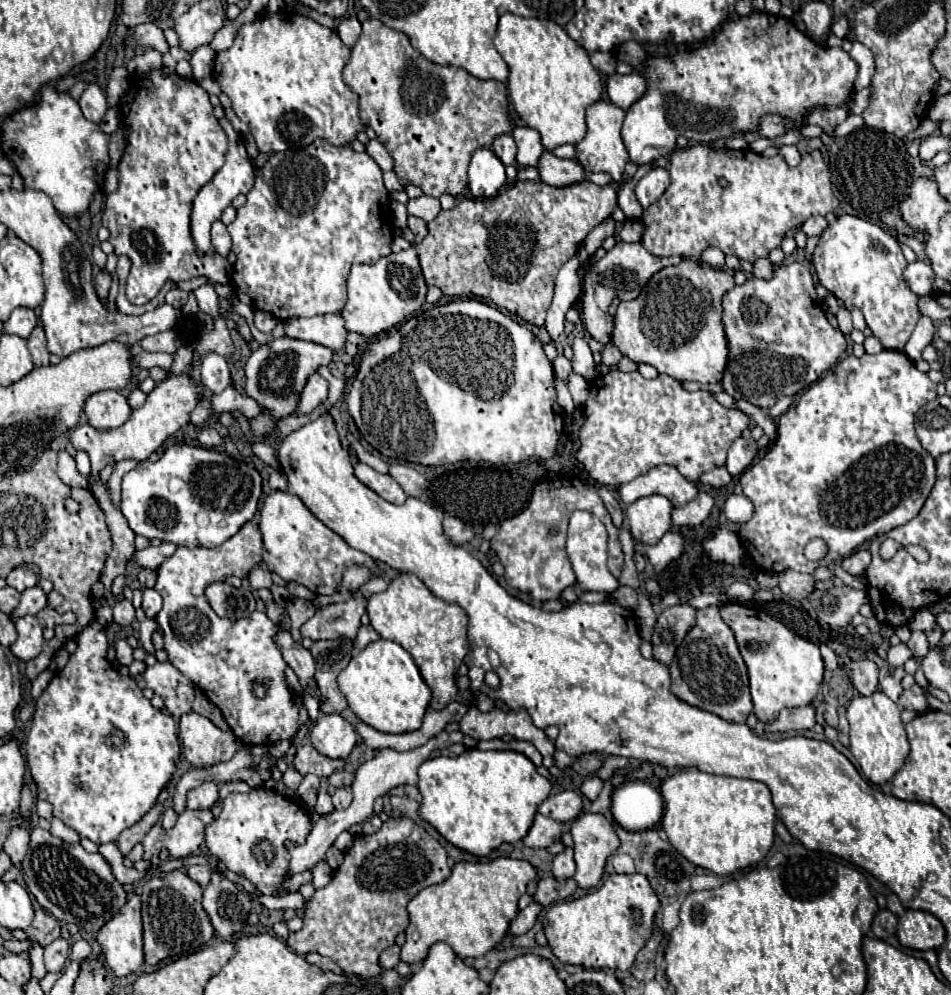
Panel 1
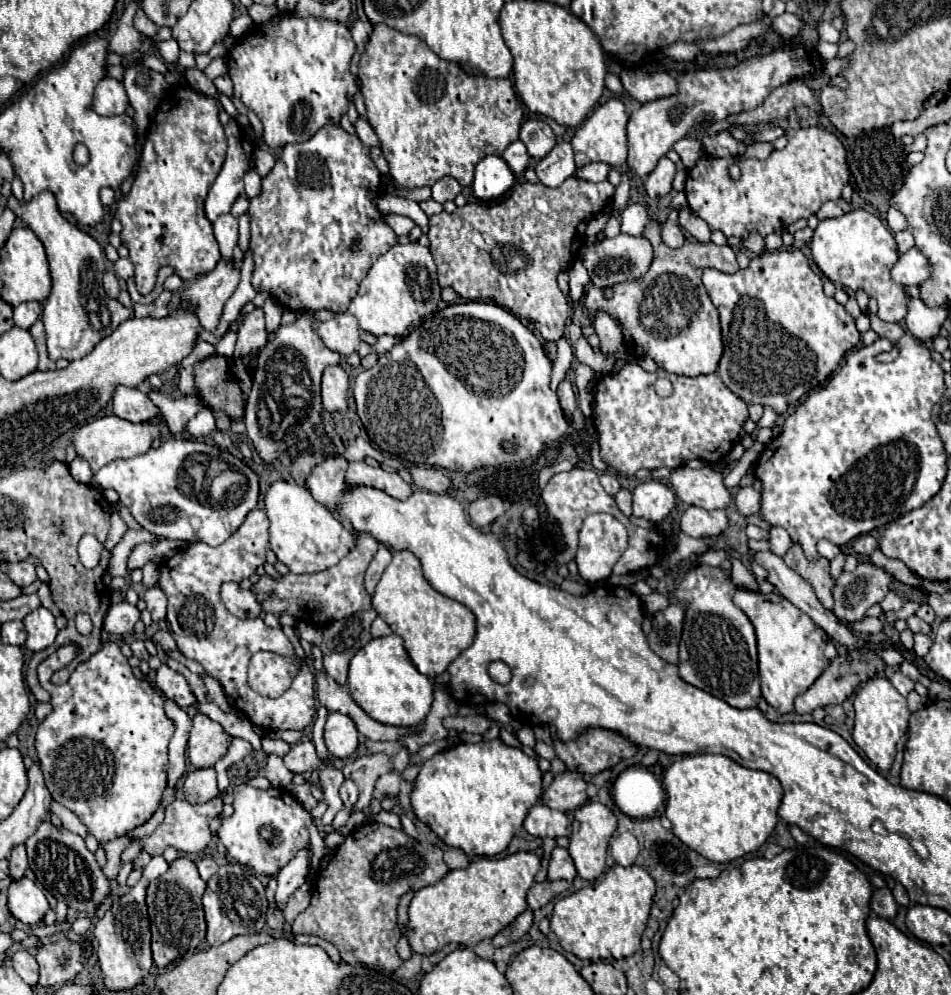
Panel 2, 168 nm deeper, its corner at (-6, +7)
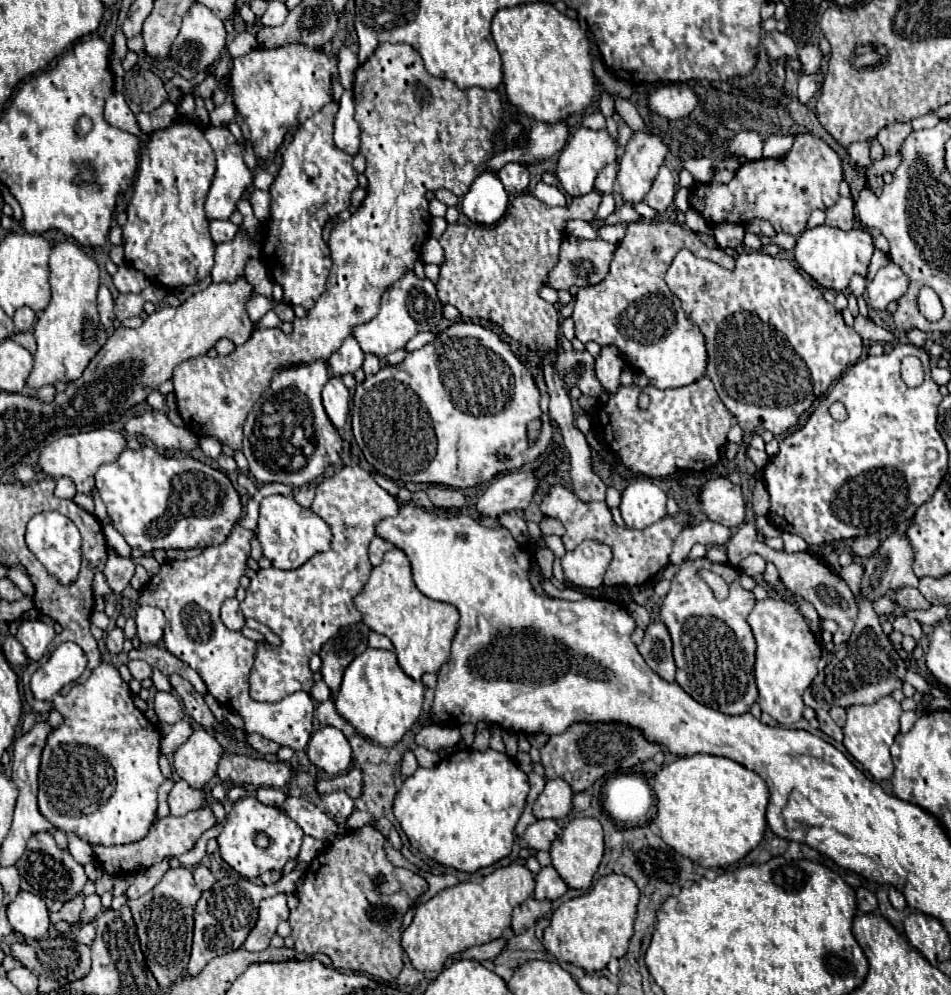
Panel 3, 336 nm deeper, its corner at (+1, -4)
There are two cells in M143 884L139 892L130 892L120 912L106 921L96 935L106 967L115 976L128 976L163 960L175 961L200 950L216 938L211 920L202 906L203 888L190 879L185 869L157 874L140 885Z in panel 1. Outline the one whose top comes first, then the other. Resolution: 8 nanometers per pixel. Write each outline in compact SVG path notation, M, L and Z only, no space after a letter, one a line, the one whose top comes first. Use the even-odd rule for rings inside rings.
M176 869L173 872L157 874L145 879L139 889L141 896L141 919L143 923L143 954L144 966L156 966L163 960L172 960L192 954L216 938L214 928L206 910L202 906L203 888L198 882L190 879L185 869Z
M130 892L126 904L122 906L120 912L106 921L106 924L99 929L97 942L101 947L103 959L105 959L106 967L110 968L113 975L123 977L142 970L144 967L143 954L143 923L141 919L141 896L139 892L135 894Z

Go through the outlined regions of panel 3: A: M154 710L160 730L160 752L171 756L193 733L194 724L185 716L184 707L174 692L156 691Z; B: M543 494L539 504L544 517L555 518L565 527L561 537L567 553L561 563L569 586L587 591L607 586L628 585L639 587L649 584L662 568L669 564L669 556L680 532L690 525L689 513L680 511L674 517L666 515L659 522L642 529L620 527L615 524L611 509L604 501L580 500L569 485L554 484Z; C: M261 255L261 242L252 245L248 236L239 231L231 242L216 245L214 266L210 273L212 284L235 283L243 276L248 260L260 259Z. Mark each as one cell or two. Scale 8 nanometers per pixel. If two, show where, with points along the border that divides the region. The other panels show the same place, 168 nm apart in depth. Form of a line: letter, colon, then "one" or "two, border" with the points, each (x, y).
A: two, border (186, 717), (173, 723), (159, 721)
B: two, border (567, 552), (586, 538), (604, 541), (612, 550), (612, 558), (604, 571), (602, 587)
C: one

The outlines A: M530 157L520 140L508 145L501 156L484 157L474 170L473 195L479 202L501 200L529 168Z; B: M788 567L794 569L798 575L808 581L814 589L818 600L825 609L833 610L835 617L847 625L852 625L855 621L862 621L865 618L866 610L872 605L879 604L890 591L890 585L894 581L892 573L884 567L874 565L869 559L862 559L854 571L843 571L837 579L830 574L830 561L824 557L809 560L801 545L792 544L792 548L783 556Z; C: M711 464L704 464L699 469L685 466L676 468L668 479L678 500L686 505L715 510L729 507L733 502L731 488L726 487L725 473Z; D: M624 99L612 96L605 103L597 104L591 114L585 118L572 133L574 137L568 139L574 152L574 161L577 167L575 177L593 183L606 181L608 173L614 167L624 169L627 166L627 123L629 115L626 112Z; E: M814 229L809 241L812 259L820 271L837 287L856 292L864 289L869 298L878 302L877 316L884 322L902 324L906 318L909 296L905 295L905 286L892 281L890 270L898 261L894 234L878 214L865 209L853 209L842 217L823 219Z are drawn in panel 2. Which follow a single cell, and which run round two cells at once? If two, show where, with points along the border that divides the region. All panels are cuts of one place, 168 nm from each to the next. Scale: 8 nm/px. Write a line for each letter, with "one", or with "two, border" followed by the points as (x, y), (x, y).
A: two, border (501, 156), (507, 167), (519, 177)
B: two, border (837, 579), (831, 590), (834, 601), (833, 609)
C: one
D: two, border (613, 166), (607, 162), (592, 161), (577, 168)
E: one

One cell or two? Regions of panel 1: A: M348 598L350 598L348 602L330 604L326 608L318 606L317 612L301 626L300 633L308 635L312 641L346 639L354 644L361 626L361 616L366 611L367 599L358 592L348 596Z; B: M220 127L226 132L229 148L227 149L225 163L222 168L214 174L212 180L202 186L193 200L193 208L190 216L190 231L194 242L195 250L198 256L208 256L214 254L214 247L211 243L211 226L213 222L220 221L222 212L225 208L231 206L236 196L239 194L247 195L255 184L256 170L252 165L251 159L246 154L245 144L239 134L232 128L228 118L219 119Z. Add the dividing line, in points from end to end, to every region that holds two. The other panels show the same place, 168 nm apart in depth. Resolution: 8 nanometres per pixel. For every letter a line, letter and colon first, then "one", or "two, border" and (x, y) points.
A: one
B: one

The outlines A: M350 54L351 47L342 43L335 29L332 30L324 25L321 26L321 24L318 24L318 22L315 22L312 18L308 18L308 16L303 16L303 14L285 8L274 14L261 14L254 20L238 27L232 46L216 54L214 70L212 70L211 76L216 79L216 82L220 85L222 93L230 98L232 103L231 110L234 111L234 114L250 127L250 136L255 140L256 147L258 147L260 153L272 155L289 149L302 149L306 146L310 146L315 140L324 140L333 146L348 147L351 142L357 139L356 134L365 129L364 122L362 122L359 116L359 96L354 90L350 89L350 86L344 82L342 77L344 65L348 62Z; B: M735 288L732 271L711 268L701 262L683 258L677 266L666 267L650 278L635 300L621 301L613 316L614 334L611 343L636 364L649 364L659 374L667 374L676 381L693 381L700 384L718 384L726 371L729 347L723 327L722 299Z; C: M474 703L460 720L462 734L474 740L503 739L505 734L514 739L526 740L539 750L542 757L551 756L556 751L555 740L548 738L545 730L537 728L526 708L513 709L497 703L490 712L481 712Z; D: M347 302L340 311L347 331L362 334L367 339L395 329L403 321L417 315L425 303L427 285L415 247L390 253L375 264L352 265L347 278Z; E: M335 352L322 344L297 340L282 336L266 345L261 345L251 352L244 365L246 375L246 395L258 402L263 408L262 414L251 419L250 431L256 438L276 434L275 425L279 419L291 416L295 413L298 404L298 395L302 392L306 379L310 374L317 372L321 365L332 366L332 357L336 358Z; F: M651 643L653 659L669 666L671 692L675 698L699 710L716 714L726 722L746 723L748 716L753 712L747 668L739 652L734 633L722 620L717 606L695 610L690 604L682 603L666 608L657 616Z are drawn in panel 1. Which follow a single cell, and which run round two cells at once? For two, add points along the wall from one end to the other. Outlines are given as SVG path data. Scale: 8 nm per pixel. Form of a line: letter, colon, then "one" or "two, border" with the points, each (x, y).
A: one
B: one
C: one
D: one
E: one
F: two, border (697, 610), (695, 612), (694, 625), (675, 649), (669, 665)

